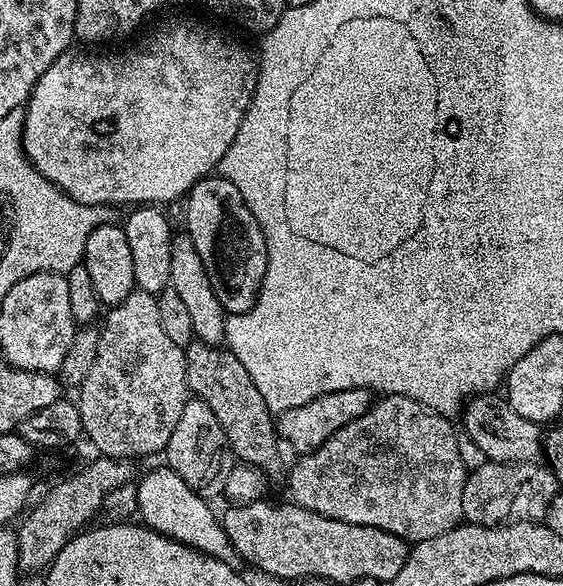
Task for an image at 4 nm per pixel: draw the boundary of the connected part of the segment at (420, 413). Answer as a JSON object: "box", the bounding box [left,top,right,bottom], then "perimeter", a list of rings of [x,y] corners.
{"box":[289,394,467,544],"perimeter":[[[386,394],[378,397],[371,409],[363,412],[363,416],[359,416],[359,420],[351,420],[351,424],[339,428],[339,432],[335,432],[335,436],[328,438],[312,454],[302,454],[296,459],[298,462],[294,464],[293,471],[289,474],[289,490],[293,493],[292,501],[311,512],[319,512],[331,520],[343,520],[347,524],[363,524],[371,528],[383,528],[383,532],[391,532],[410,544],[431,540],[435,536],[443,536],[443,532],[462,525],[465,517],[463,512],[463,488],[465,487],[467,471],[463,464],[463,456],[459,452],[458,431],[456,434],[449,422],[452,421],[446,415],[437,414],[431,408],[427,408],[407,396]]]}

